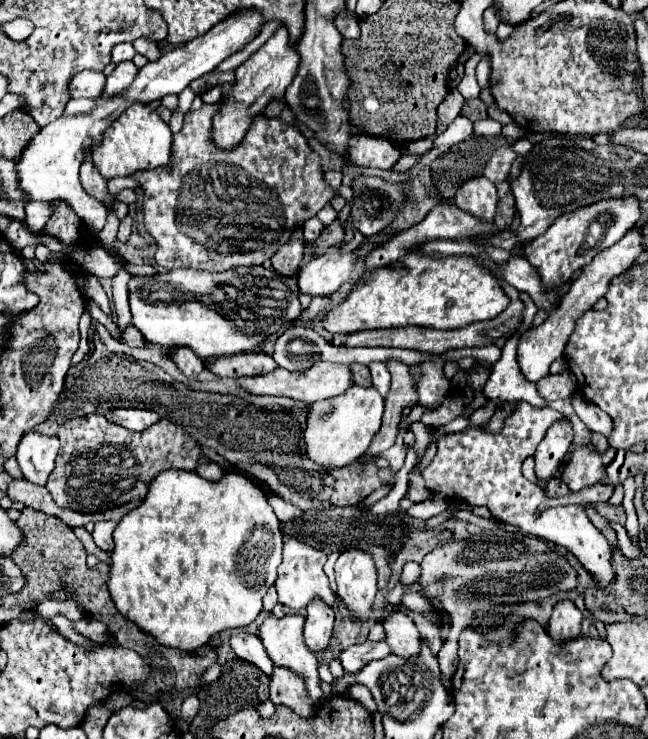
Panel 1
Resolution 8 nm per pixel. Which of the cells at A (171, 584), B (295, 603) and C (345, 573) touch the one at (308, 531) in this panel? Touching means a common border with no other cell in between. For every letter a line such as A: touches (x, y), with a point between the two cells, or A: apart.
A: touches (280, 531)
B: touches (307, 544)
C: touches (371, 557)

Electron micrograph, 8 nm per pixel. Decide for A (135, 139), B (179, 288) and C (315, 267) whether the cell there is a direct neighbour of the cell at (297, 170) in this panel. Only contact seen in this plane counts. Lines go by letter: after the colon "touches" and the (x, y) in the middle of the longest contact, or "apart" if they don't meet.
A: touches (149, 169)
B: touches (207, 270)
C: apart

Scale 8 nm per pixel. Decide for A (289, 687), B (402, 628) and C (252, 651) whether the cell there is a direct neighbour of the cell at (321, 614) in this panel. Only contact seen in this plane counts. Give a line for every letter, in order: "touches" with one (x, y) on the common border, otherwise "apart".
A: apart
B: apart
C: apart

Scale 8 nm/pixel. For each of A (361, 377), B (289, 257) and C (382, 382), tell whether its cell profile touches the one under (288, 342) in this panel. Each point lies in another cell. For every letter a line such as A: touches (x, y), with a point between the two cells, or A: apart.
A: touches (359, 363)
B: apart
C: touches (376, 361)

